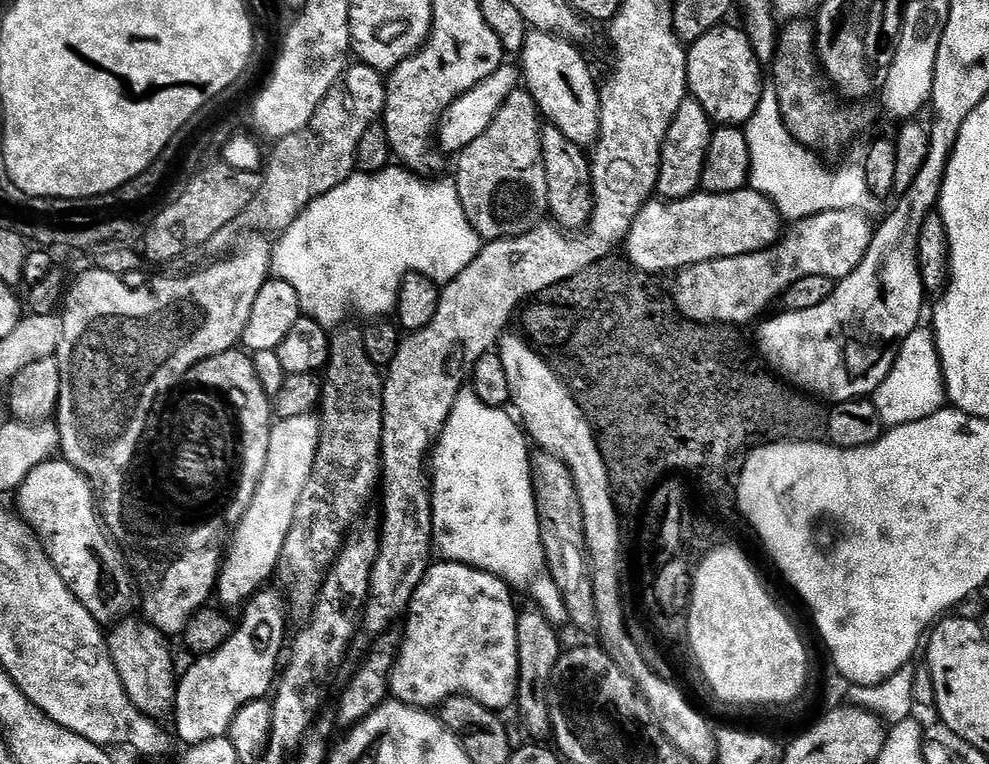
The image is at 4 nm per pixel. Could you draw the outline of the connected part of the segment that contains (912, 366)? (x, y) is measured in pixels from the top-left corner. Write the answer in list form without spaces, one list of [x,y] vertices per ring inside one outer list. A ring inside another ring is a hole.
[[[918,326],[904,337],[888,376],[875,389],[874,399],[880,415],[879,423],[884,426],[909,424],[945,407],[944,371],[940,368],[935,335],[927,327]]]

